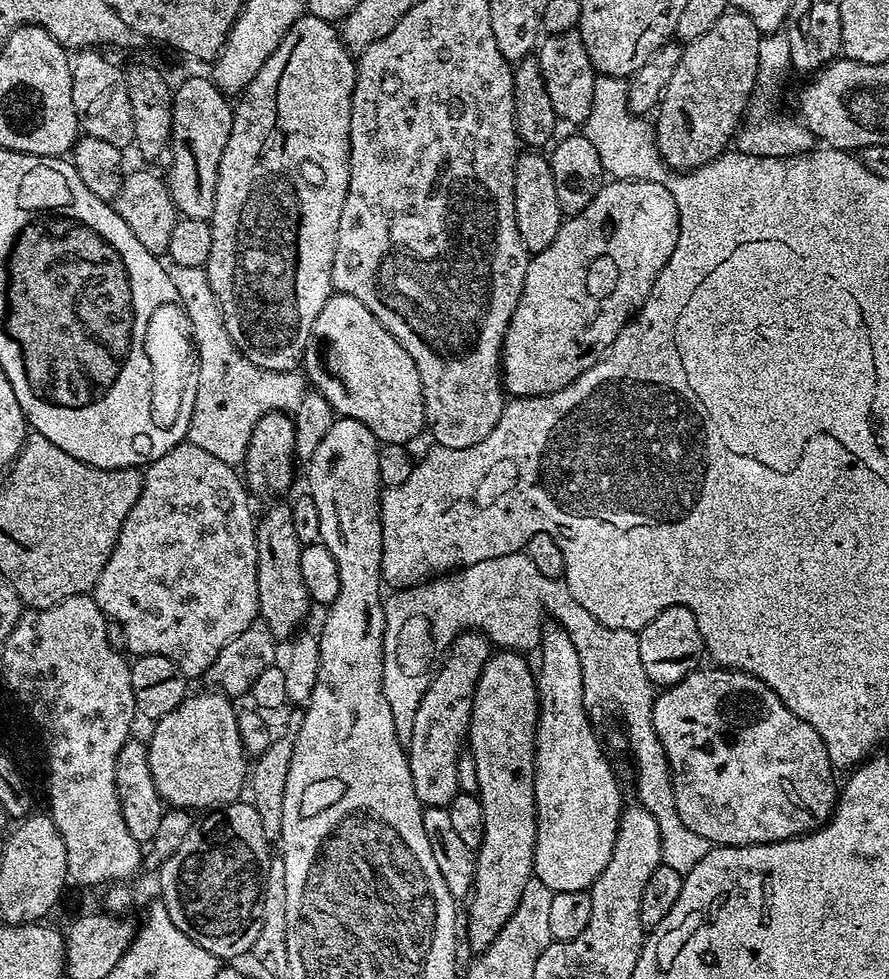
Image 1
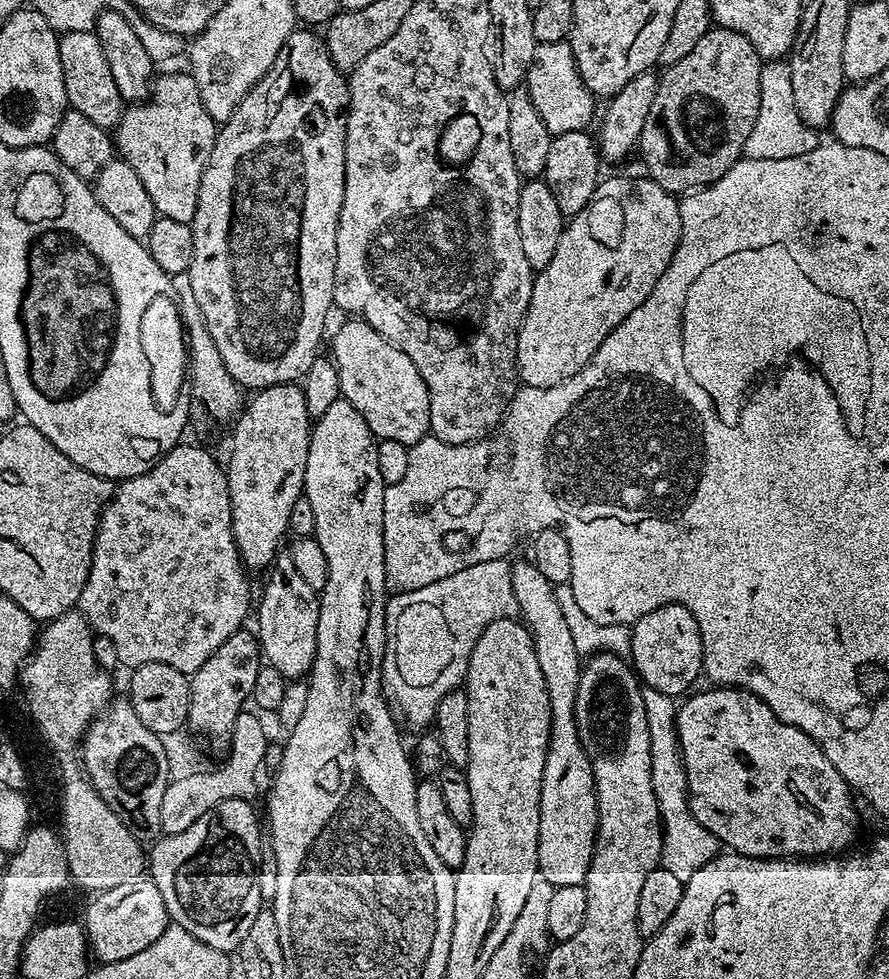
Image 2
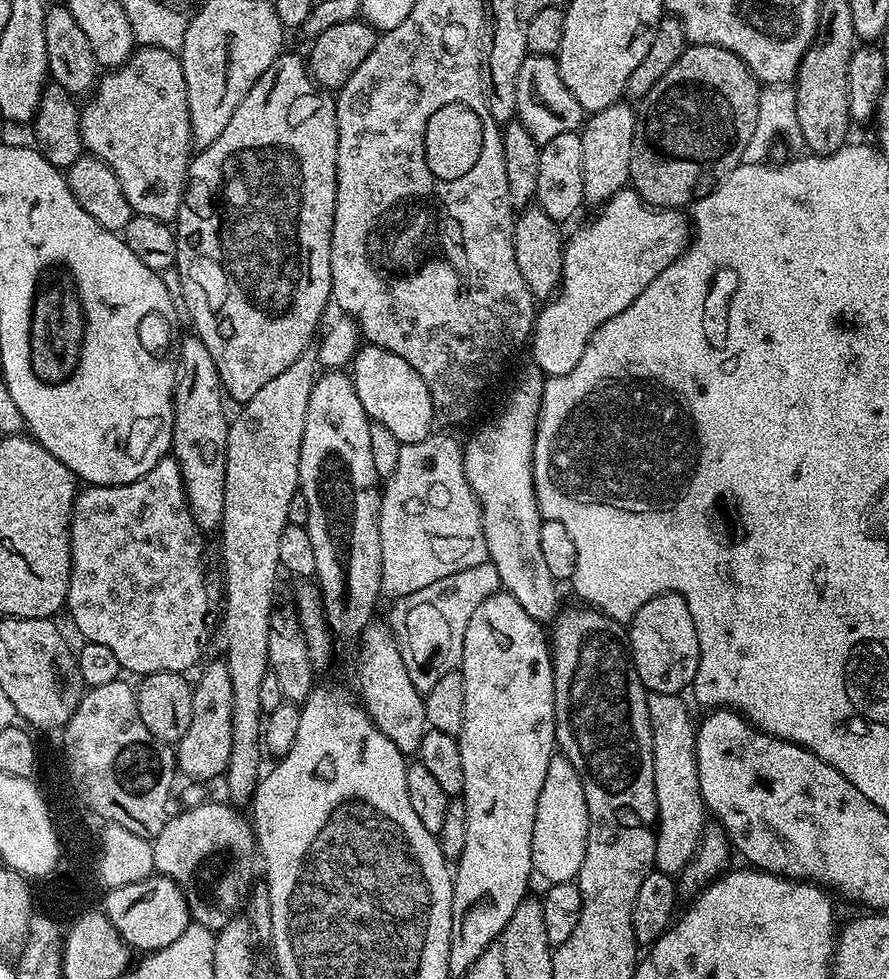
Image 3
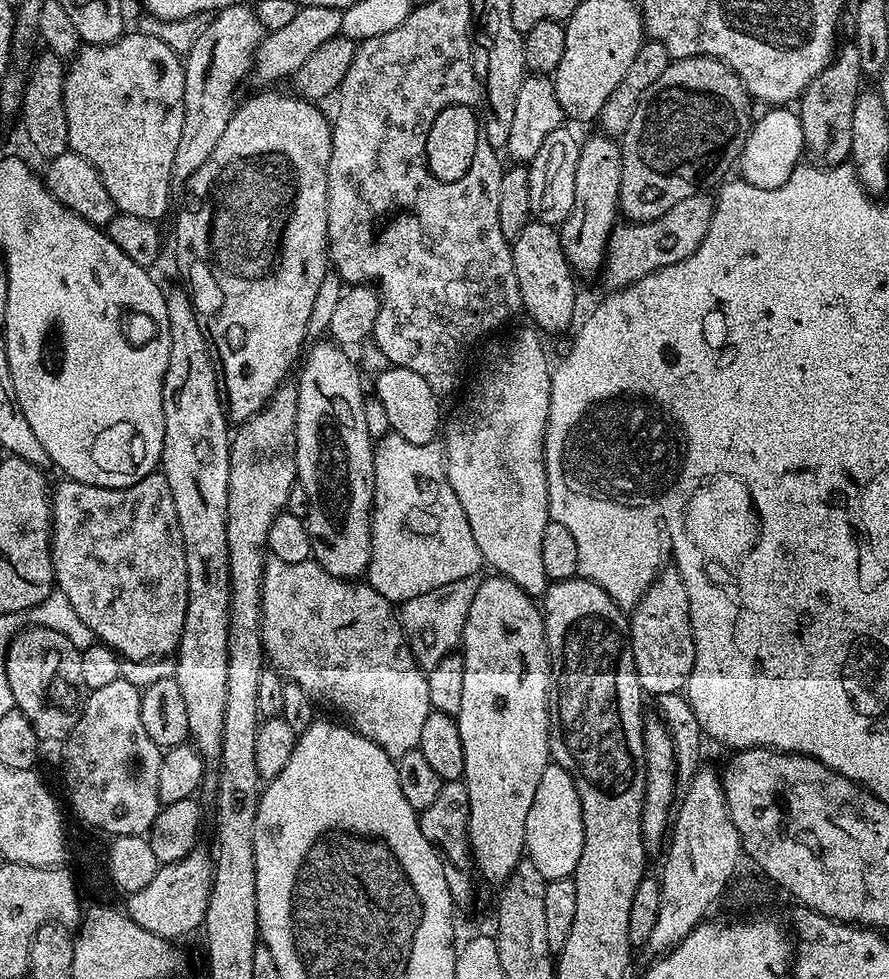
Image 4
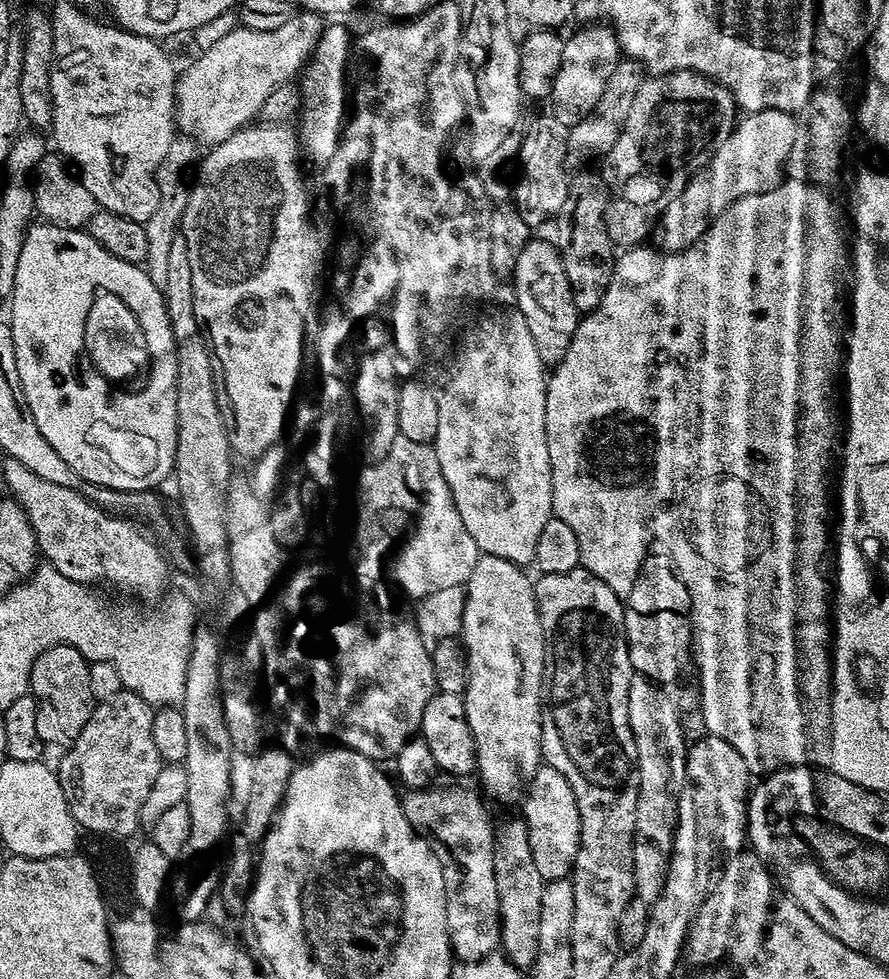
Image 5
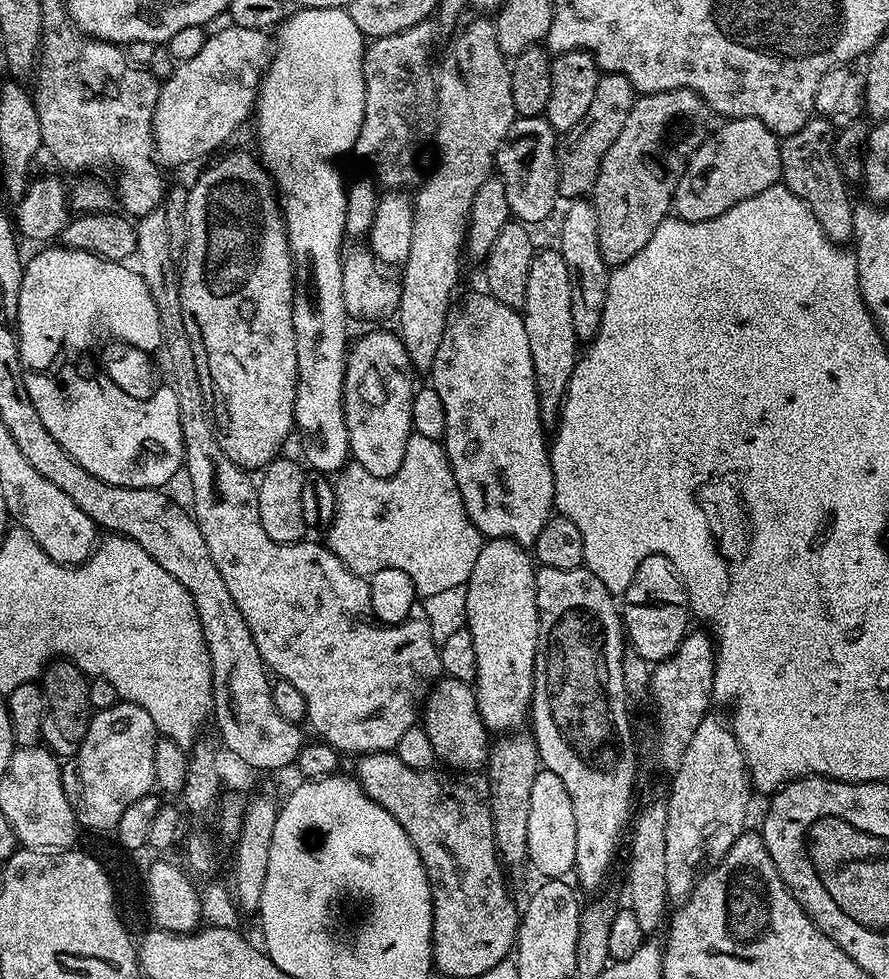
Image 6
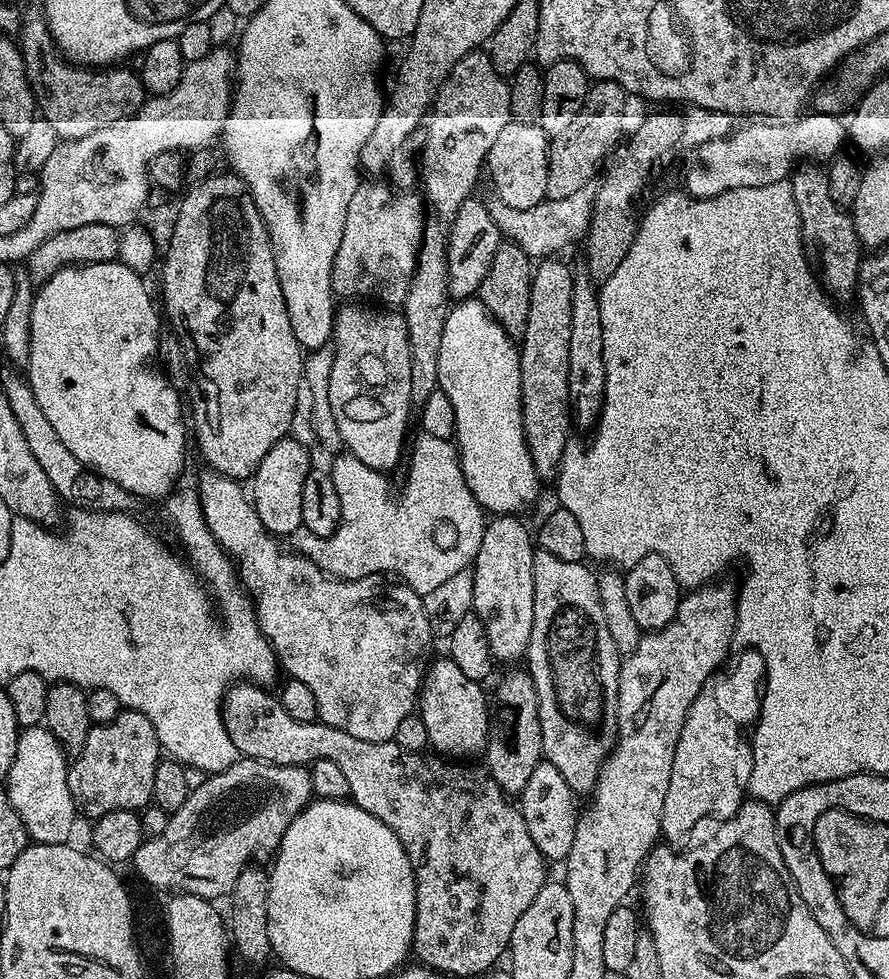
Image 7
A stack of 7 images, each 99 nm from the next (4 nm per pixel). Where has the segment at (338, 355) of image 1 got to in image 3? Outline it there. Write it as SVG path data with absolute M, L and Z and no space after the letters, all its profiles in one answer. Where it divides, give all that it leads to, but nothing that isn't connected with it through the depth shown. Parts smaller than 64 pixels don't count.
M368 344L357 352L350 365L350 375L358 402L362 402L369 421L387 426L401 444L422 442L427 436L433 435L430 390L426 390L426 382L418 370L406 362L406 358L398 358L398 354L379 348L377 344Z

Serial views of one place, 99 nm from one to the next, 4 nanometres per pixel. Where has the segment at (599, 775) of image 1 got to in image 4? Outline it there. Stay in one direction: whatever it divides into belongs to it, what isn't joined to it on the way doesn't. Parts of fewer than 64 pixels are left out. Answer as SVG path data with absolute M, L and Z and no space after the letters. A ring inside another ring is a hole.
M527 326L504 348L500 361L485 374L480 380L480 385L464 400L464 405L456 412L452 421L447 421L442 432L442 443L446 457L446 471L448 481L458 498L462 502L462 510L466 514L466 522L470 522L470 534L474 534L474 542L480 551L480 559L485 565L492 567L493 573L506 577L514 586L518 586L525 594L533 598L543 597L548 589L549 578L542 566L542 533L546 530L550 519L548 514L548 479L546 478L546 466L544 465L544 439L546 438L546 426L550 414L550 386L552 385L552 368L548 364L548 356L544 353L544 344L541 333L535 327ZM549 762L546 770L542 770L542 782L538 782L530 815L526 818L524 850L527 859L538 866L538 874L542 874L544 880L566 880L576 871L583 845L582 802L578 798L574 778L570 778L562 766Z

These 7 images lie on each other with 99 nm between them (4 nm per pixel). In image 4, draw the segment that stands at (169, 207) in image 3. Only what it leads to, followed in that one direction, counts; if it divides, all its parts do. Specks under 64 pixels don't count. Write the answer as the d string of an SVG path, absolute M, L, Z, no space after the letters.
M139 30L129 31L120 37L115 44L84 44L71 57L64 74L64 109L66 110L66 130L68 131L68 147L77 152L86 162L90 162L98 170L106 190L110 190L110 198L116 204L117 213L134 214L138 218L146 218L157 222L168 212L168 195L171 194L174 181L172 179L172 163L174 150L178 150L178 138L182 135L182 118L184 117L184 65L181 57L166 42L154 38Z

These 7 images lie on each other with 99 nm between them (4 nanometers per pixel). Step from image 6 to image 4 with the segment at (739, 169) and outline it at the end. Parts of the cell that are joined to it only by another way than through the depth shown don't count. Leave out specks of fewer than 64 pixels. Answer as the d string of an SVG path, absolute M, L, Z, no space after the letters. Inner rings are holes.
M772 106L764 117L753 123L738 161L739 175L747 184L759 188L777 188L790 178L804 156L804 135L799 115L788 106ZM703 195L682 198L678 206L666 210L666 214L657 220L624 222L613 228L612 237L608 240L608 258L602 269L602 277L609 284L607 287L612 290L624 288L654 270L682 262L682 258L690 258L690 254L698 250L702 238L706 238L706 230L710 230L712 221L713 197Z

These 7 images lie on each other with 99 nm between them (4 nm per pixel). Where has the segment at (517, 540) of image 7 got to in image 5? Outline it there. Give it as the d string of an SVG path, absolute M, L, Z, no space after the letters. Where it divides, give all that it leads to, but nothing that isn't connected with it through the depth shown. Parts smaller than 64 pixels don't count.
M481 555L474 566L474 574L470 574L467 582L466 610L462 614L460 636L465 652L468 654L468 685L464 691L464 705L466 706L466 722L470 722L470 734L474 734L474 750L476 751L476 772L478 783L489 801L497 800L500 804L512 804L525 795L528 784L542 763L542 718L544 709L544 631L536 605L536 585L533 577L528 577L523 567L514 562L506 562L506 558L494 558Z

